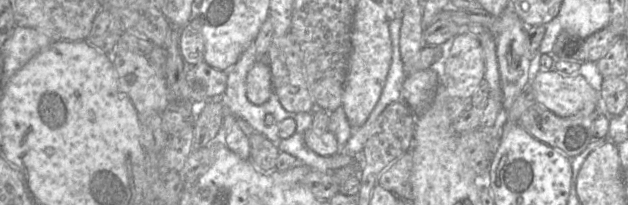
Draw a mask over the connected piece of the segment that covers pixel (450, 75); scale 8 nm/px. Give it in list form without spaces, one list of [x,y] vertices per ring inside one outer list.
[[[460,32],[442,47],[442,59],[430,68],[439,70],[440,83],[449,97],[470,99],[485,76],[480,41],[469,32]]]

